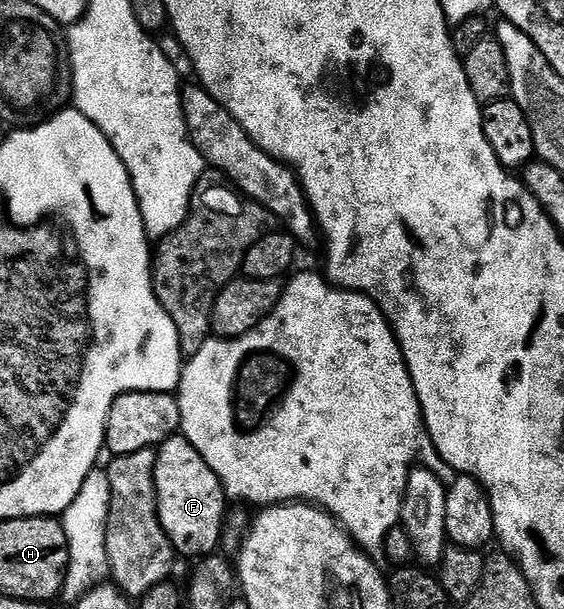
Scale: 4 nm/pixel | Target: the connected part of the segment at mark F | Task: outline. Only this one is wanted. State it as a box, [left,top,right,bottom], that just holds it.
[155,435,229,559]

